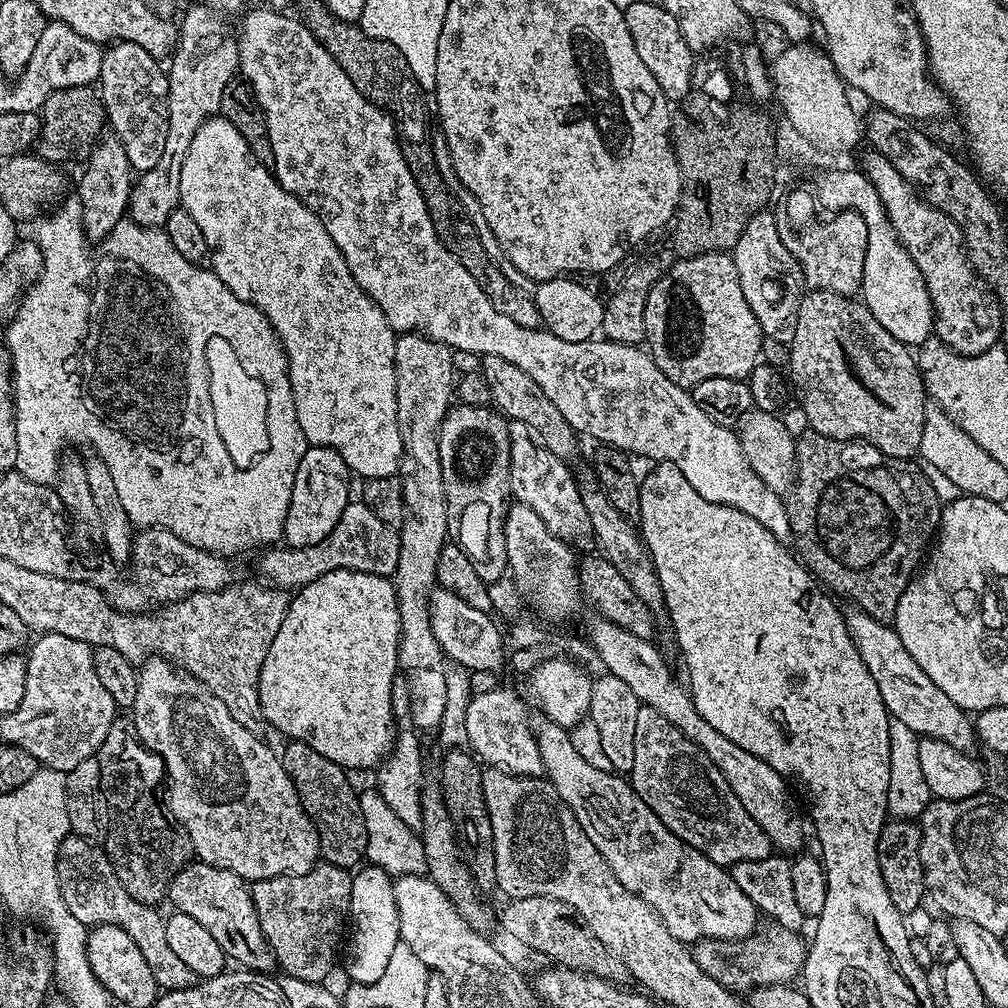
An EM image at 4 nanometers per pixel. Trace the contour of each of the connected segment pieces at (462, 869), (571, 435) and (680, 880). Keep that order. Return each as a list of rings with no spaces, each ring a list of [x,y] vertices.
[[[428,783],[421,789],[420,805],[422,806],[422,822],[420,837],[423,842],[423,853],[426,854],[426,872],[430,880],[442,890],[451,900],[452,904],[459,910],[459,914],[465,921],[477,930],[486,930],[491,920],[493,923],[494,914],[486,908],[480,900],[476,891],[477,885],[472,879],[471,869],[460,860],[460,844],[455,824],[448,816],[444,796],[437,783]]]
[[[497,356],[483,357],[482,373],[485,382],[489,384],[491,403],[509,421],[517,420],[518,423],[525,424],[529,428],[525,429],[529,433],[535,434],[539,443],[555,456],[570,458],[575,454],[577,433],[573,432],[572,427],[562,418],[562,410],[558,410],[558,406],[554,406],[554,402],[550,402],[550,398],[546,398],[546,394],[542,394],[542,386],[538,386],[538,382],[534,382],[534,378],[530,378],[530,374],[518,370],[518,366],[506,362],[506,358]]]
[[[533,719],[531,725],[545,777],[570,806],[618,882],[651,906],[670,934],[685,944],[751,936],[759,925],[760,913],[738,889],[732,874],[670,831],[638,797],[631,781],[586,762],[574,749],[567,729],[550,719],[539,719]]]

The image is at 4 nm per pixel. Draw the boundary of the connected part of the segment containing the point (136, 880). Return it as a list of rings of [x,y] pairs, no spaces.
[[[118,718],[110,726],[106,738],[102,738],[102,746],[97,750],[94,759],[98,762],[98,770],[100,771],[100,782],[102,785],[103,795],[106,797],[107,807],[110,809],[110,819],[106,824],[106,851],[108,853],[108,860],[114,866],[114,870],[118,874],[118,882],[122,882],[122,886],[126,886],[126,894],[130,894],[130,898],[138,898],[138,902],[143,904],[150,904],[153,906],[159,905],[159,900],[163,901],[168,895],[168,887],[170,882],[179,874],[180,871],[193,859],[194,853],[192,850],[192,843],[183,828],[172,819],[171,815],[166,811],[165,805],[156,801],[156,783],[161,783],[164,776],[164,763],[159,756],[154,752],[149,752],[143,744],[136,738],[136,728],[133,726],[131,719]]]

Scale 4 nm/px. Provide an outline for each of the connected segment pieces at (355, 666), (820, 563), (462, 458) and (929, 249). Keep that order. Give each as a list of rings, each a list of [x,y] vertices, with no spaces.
[[[334,570],[330,574],[322,574],[314,582],[305,584],[291,597],[286,618],[282,618],[282,626],[278,626],[278,634],[274,642],[270,642],[270,650],[266,654],[266,662],[262,662],[260,671],[260,701],[262,714],[273,729],[284,735],[288,740],[301,740],[306,746],[314,746],[322,758],[330,758],[339,768],[375,769],[389,755],[394,744],[394,717],[392,714],[392,694],[397,687],[398,665],[400,663],[400,615],[398,614],[398,598],[396,585],[387,576],[366,574],[354,570]]]
[[[811,430],[796,437],[796,482],[792,486],[792,491],[787,493],[786,496],[790,530],[792,531],[791,539],[796,540],[797,549],[795,548],[795,551],[798,553],[804,567],[816,577],[821,585],[827,586],[837,597],[845,596],[846,599],[852,600],[848,602],[881,622],[895,621],[898,598],[902,598],[908,581],[921,567],[922,557],[925,555],[934,533],[940,527],[941,500],[938,498],[938,494],[935,493],[935,488],[931,485],[929,477],[924,472],[923,474],[920,473],[914,465],[915,463],[906,460],[890,458],[886,454],[882,454],[882,450],[878,450],[873,444],[866,444],[858,440],[835,440],[834,438],[826,438],[822,434]]]
[[[457,403],[449,408],[444,416],[438,434],[438,458],[442,462],[448,527],[455,543],[459,544],[466,558],[470,558],[474,570],[478,570],[478,578],[489,586],[495,585],[495,580],[508,572],[504,541],[504,517],[507,516],[510,507],[510,466],[512,465],[508,427],[510,427],[509,421],[491,407]]]
[[[875,150],[869,153],[862,164],[862,171],[878,190],[900,244],[909,252],[925,278],[935,316],[934,335],[947,348],[963,356],[977,356],[997,347],[1000,339],[1000,303],[978,283],[973,265],[968,263],[960,229],[945,212],[927,204],[906,182],[906,178],[894,170],[885,156]]]

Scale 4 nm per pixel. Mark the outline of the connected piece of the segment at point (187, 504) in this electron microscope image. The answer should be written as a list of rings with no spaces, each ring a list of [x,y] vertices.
[[[79,203],[63,204],[55,209],[57,212],[53,216],[44,214],[35,221],[34,243],[42,254],[44,265],[40,267],[38,279],[27,285],[6,324],[17,430],[15,471],[35,484],[51,485],[56,479],[60,462],[60,440],[65,440],[68,446],[89,444],[91,451],[102,462],[106,462],[114,477],[118,498],[133,525],[140,528],[165,528],[170,530],[170,534],[178,534],[182,542],[190,542],[190,546],[198,546],[225,558],[231,557],[231,552],[275,545],[284,534],[286,510],[290,510],[290,494],[294,490],[298,462],[302,462],[302,454],[306,454],[310,445],[302,434],[302,426],[298,426],[296,421],[288,359],[272,323],[253,304],[247,304],[229,288],[223,287],[211,271],[196,272],[200,271],[197,265],[182,258],[178,250],[174,250],[174,242],[170,242],[167,232],[160,228],[144,228],[135,224],[131,218],[119,220],[114,230],[110,230],[110,234],[95,245],[97,253],[92,252],[93,245],[86,242],[84,223],[80,220]]]

